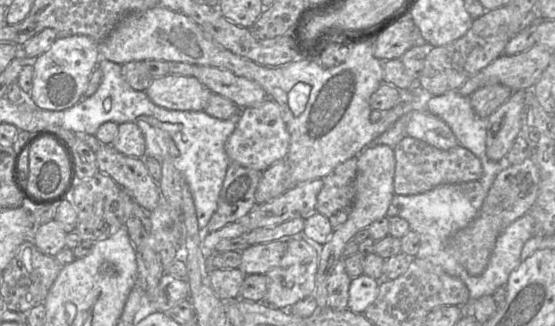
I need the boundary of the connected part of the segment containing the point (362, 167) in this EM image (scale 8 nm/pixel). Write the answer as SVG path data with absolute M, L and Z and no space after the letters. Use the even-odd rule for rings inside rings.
M372 144L358 154L355 199L352 210L346 222L340 227L334 229L327 242L323 244L319 256L318 269L315 279L315 289L312 294L317 302L318 308L327 307L328 280L337 262L342 258L342 252L346 244L358 231L368 228L368 226L374 221L379 220L387 215L387 210L395 195L395 164L394 150L388 145Z

